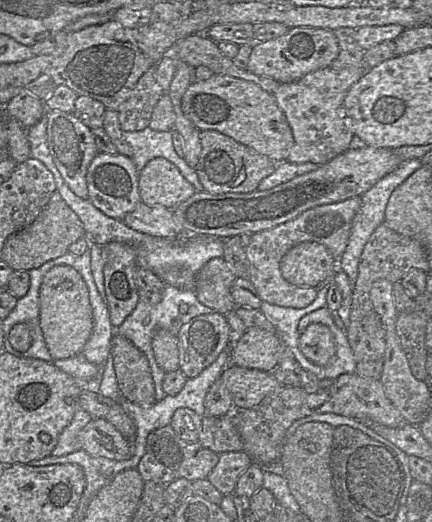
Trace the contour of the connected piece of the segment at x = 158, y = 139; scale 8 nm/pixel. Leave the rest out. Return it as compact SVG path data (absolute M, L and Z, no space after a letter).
M147 127L141 131L122 131L122 135L132 148L131 160L138 174L151 159L162 157L173 163L197 192L204 191L195 169L191 168L176 153L173 146L172 131L156 131Z

